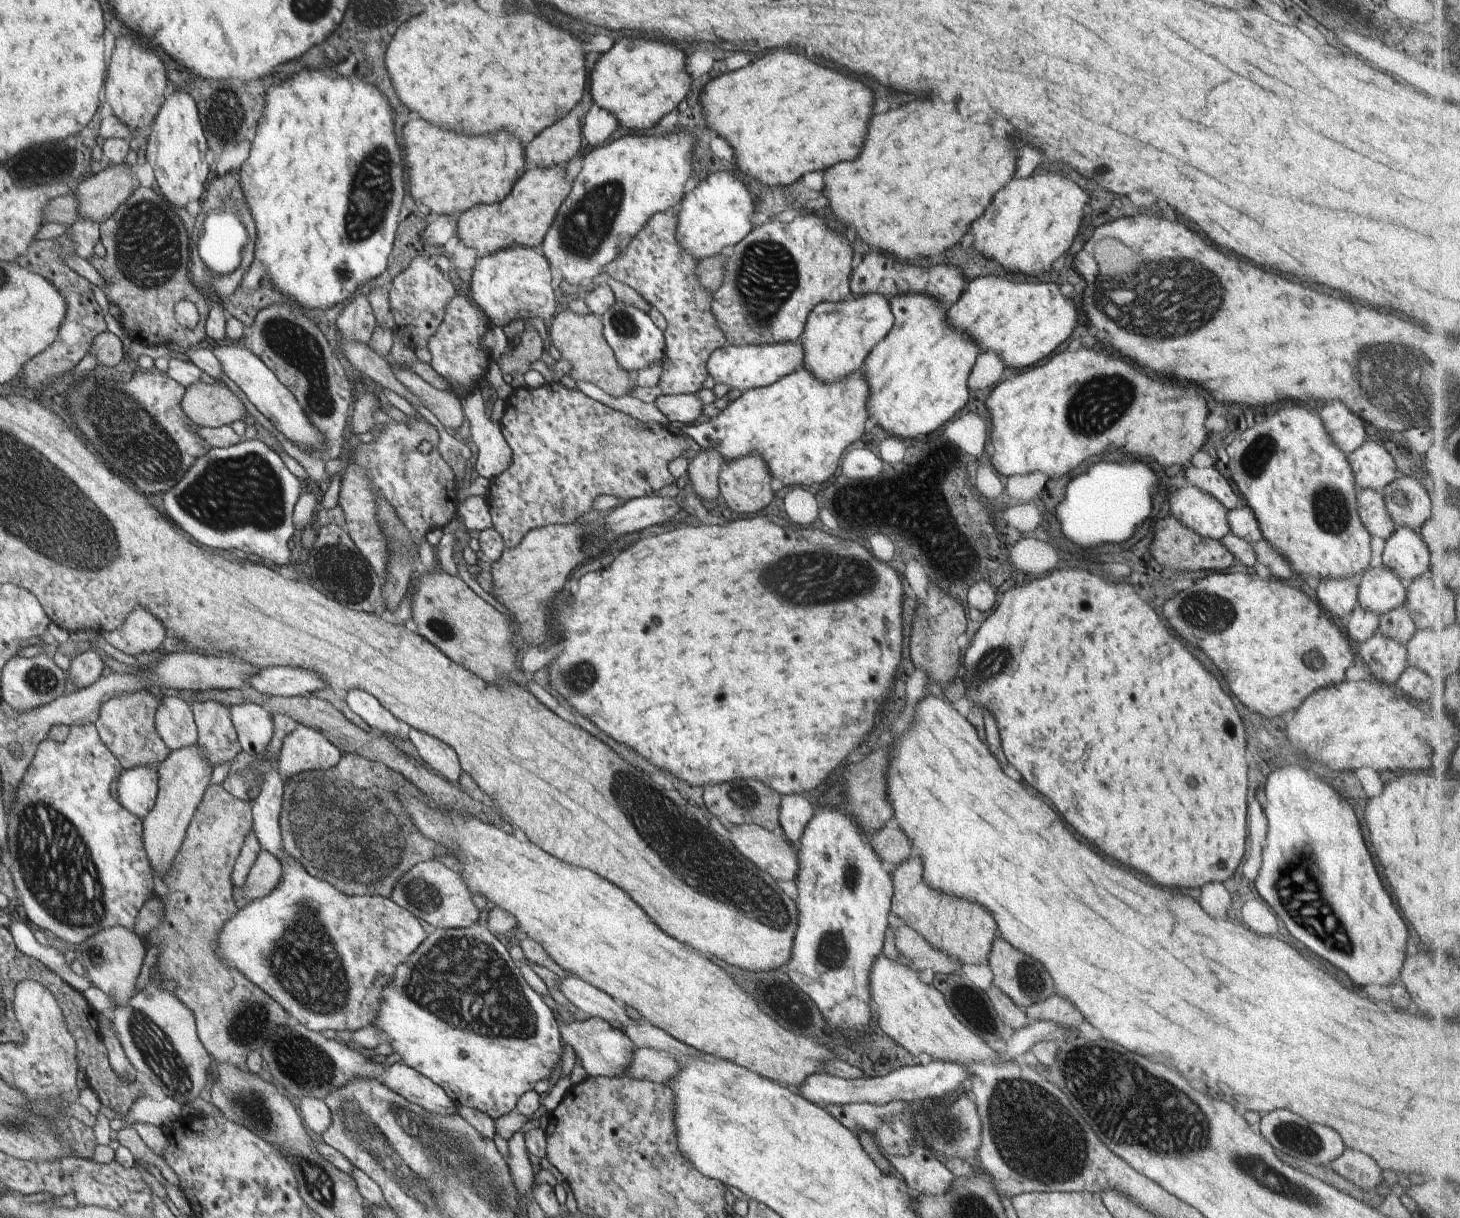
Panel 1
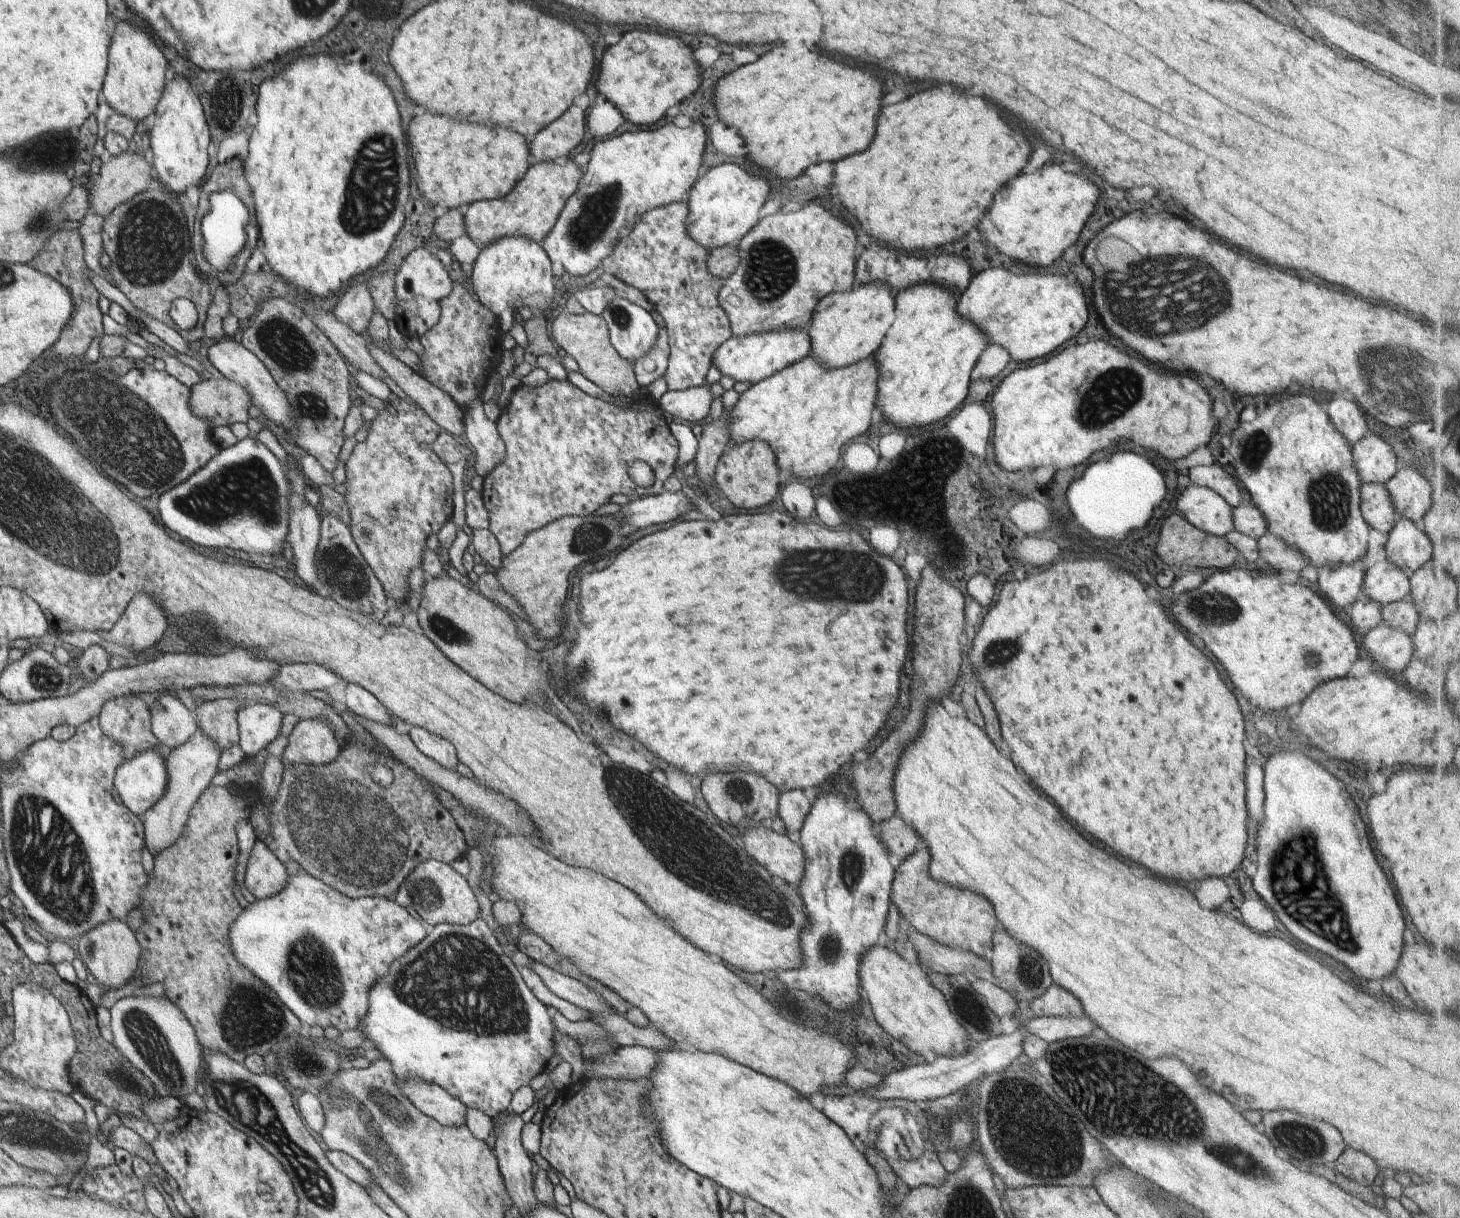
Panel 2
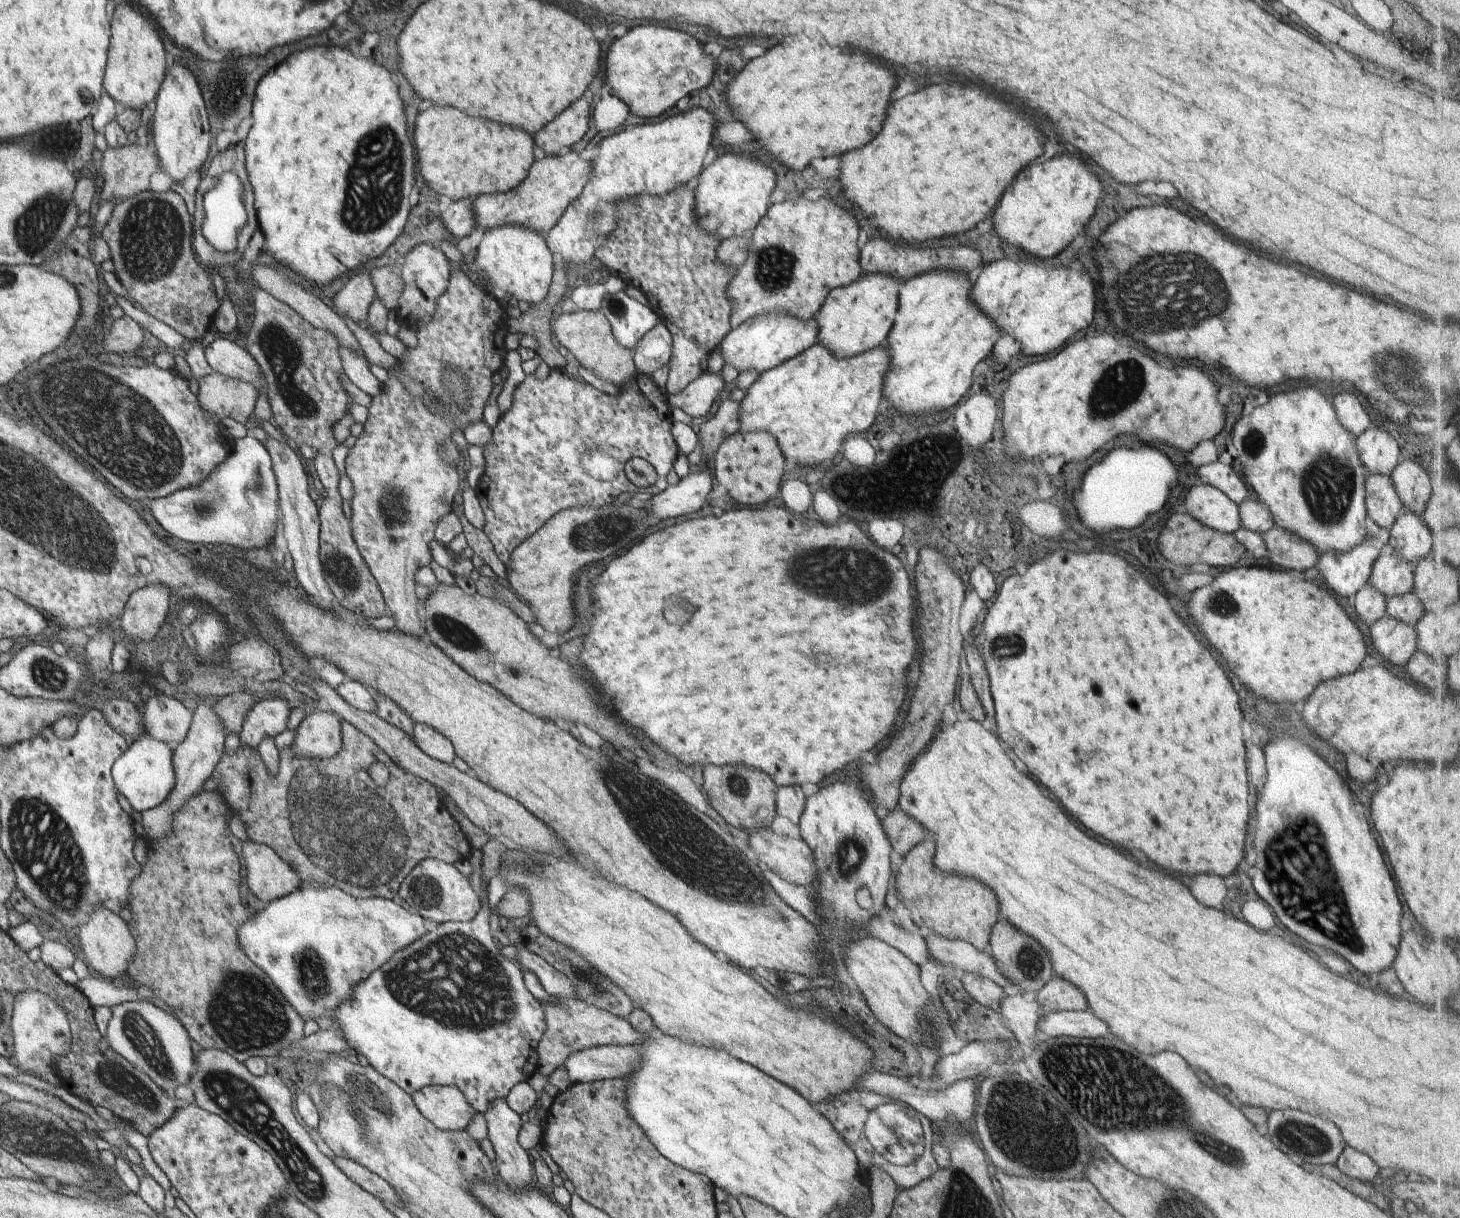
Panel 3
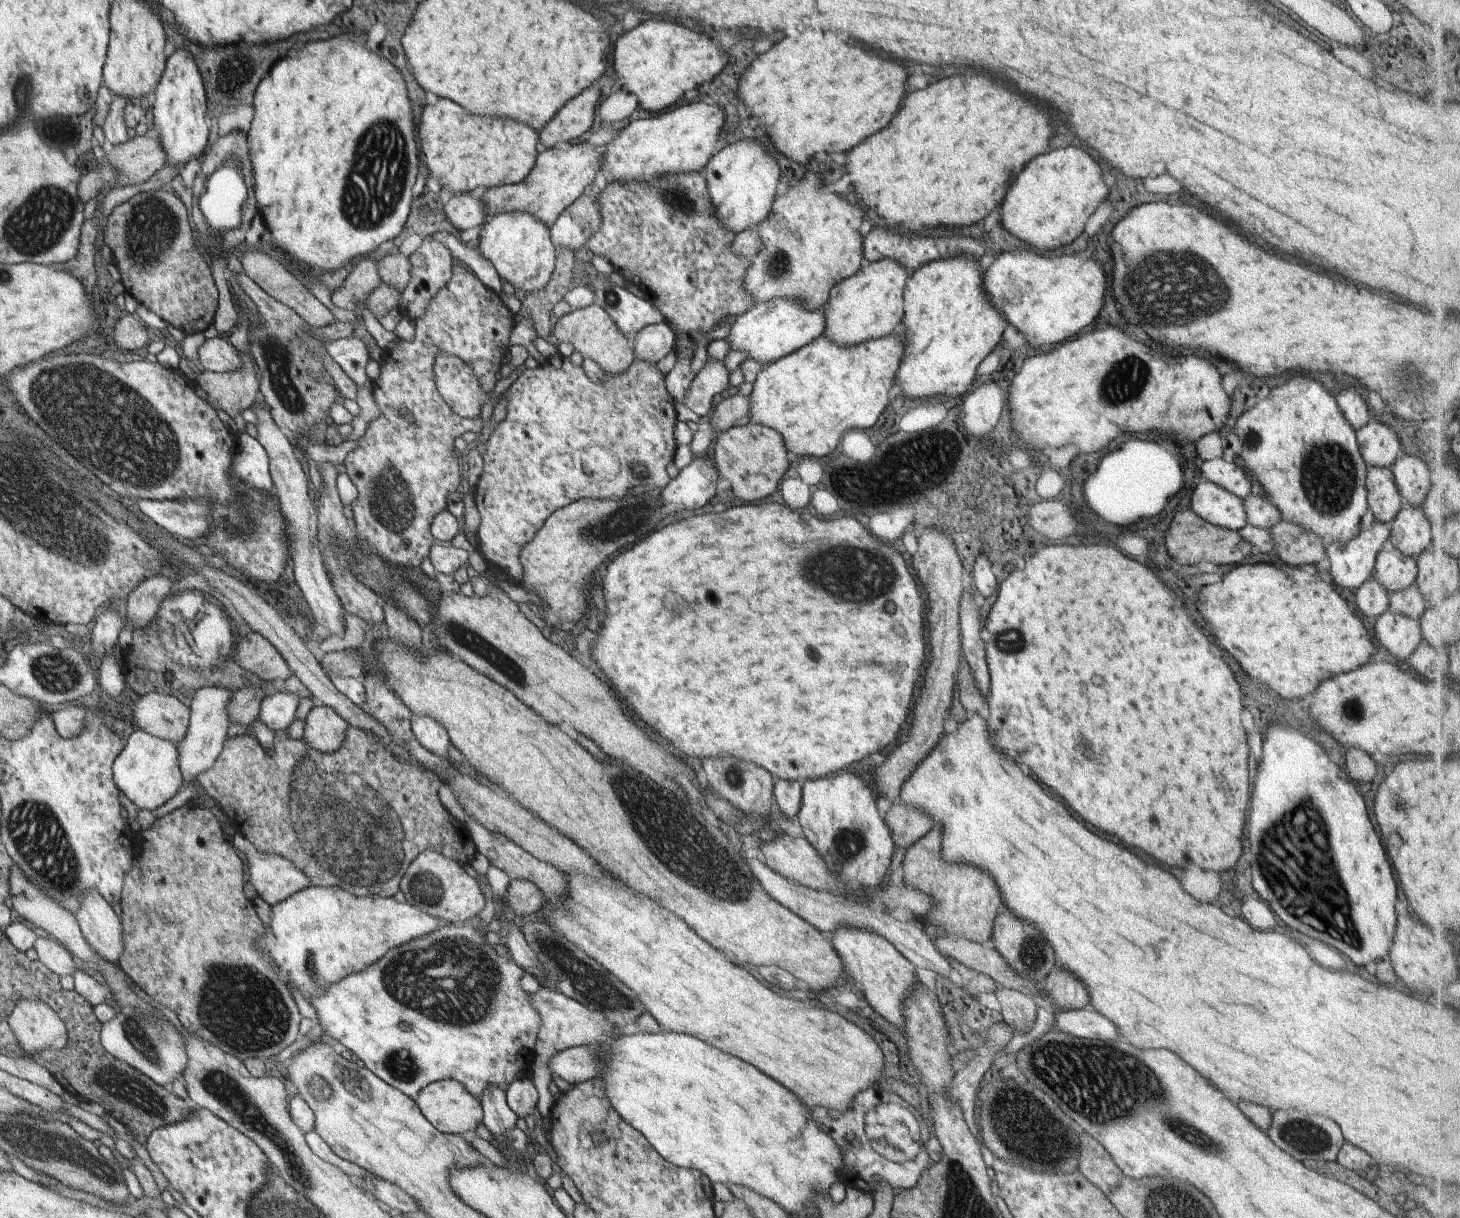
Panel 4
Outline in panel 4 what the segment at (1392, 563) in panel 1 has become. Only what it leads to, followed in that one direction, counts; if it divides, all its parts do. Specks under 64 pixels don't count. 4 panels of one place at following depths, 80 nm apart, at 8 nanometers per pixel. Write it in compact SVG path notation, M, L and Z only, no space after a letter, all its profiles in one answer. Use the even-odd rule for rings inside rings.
M1404 504L1391 522L1388 546L1398 549L1402 554L1416 560L1419 554L1431 546L1432 525L1425 517L1422 508Z

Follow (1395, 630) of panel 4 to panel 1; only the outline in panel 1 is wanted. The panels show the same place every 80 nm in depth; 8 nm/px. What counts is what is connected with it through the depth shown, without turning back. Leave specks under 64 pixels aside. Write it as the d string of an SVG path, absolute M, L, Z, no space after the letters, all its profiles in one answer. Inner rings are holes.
M1378 632L1360 644L1358 658L1370 676L1390 687L1396 687L1397 680L1408 667L1406 643Z

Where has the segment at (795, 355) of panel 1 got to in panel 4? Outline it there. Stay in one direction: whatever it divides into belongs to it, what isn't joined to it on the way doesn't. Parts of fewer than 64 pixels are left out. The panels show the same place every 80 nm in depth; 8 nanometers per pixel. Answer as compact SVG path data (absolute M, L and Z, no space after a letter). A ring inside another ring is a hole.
M778 297L754 305L750 310L741 314L730 333L725 338L731 350L747 352L748 358L753 358L768 366L770 363L796 352L823 334L825 329L824 309L807 311L803 303L793 299L779 299Z

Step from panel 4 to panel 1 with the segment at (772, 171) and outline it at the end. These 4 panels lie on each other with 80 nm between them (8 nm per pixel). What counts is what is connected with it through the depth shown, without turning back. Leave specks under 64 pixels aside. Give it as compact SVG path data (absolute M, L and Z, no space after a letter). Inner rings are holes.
M719 171L700 180L690 193L684 194L677 208L676 240L697 261L721 256L750 234L754 228L750 219L755 213L748 188L733 174Z

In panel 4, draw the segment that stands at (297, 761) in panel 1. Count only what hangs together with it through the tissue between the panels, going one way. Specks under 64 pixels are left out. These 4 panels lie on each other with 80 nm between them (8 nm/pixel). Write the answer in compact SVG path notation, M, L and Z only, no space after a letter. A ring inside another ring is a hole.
M314 704L304 721L303 742L324 753L339 749L350 726L332 707L322 704Z

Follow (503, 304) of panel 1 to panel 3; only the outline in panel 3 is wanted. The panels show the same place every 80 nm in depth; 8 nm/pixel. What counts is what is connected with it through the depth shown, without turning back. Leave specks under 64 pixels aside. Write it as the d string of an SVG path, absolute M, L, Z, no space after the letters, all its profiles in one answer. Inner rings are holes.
M506 225L483 233L472 268L480 284L504 304L520 301L536 305L549 296L554 268L552 253L543 235L525 226Z

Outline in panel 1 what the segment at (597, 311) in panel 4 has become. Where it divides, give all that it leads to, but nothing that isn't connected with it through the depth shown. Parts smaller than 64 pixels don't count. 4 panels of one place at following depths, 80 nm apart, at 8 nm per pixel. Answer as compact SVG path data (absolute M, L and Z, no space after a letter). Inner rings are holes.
M570 309L561 310L552 320L550 336L552 344L561 352L561 358L572 364L569 375L575 381L591 382L612 398L630 394L637 385L635 377L620 368L612 348L605 341L601 317L594 314L578 315Z

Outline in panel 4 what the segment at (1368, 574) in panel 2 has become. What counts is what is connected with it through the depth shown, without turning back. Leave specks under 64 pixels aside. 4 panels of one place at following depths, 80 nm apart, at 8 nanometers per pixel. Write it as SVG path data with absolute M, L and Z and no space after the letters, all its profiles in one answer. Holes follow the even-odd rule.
M1392 546L1382 548L1376 557L1373 576L1390 594L1408 588L1416 582L1417 574L1417 561Z

